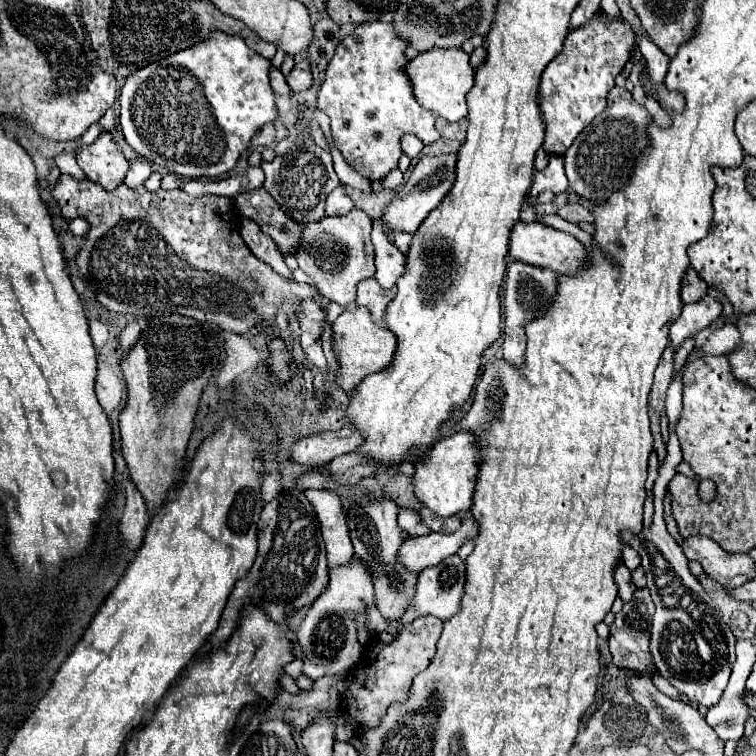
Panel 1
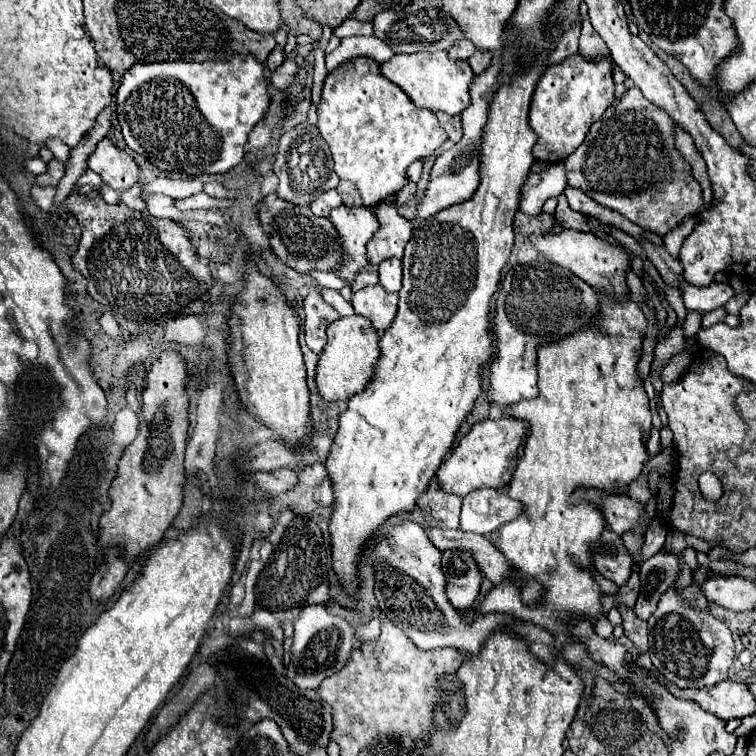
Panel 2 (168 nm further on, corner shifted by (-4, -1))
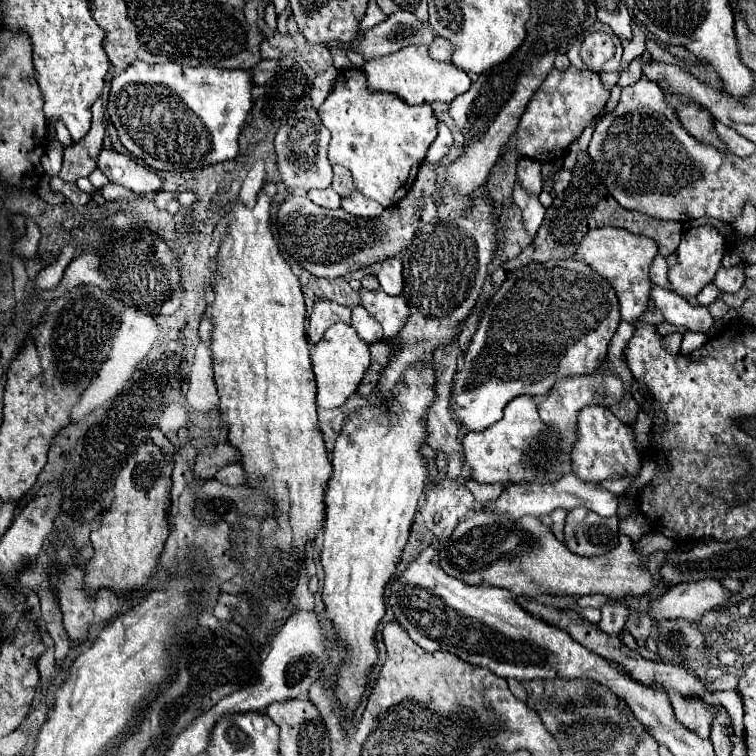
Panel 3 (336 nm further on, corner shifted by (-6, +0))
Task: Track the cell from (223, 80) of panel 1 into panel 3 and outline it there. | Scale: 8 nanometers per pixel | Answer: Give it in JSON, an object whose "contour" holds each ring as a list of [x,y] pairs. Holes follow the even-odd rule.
{"contour":[[[131,63],[111,79],[107,113],[125,149],[157,171],[191,171],[235,159],[239,131],[251,113],[251,73],[241,69]]]}

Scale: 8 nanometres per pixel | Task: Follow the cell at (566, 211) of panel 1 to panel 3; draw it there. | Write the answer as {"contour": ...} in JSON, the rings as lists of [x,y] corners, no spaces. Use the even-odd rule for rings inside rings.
{"contour":[[[657,255],[653,265],[651,265],[651,281],[659,287],[667,287],[669,289],[669,281],[667,281],[667,259],[663,255]]]}

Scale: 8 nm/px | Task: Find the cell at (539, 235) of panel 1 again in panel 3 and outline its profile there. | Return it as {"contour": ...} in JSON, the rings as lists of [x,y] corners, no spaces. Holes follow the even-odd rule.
{"contour":[[[601,227],[601,229],[591,229],[585,235],[575,257],[579,261],[585,261],[593,271],[597,271],[613,285],[621,303],[621,319],[627,323],[635,323],[649,309],[649,291],[651,291],[649,267],[657,253],[659,253],[659,245],[651,237],[633,235],[627,229]]]}

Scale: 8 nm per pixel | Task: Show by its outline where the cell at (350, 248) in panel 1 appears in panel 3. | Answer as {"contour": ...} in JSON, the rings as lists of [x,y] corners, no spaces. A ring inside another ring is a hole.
{"contour":[[[357,189],[351,191],[349,197],[341,199],[341,209],[349,211],[351,215],[357,215],[357,217],[379,217],[383,213],[383,207],[379,203],[361,195],[361,191],[357,191]]]}

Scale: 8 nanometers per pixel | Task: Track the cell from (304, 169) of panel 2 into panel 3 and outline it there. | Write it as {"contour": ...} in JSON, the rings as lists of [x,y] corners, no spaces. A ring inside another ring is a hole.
{"contour":[[[305,107],[303,111],[305,113],[301,119],[297,115],[297,121],[291,125],[289,123],[283,125],[275,137],[281,179],[291,191],[299,191],[299,193],[305,193],[309,189],[327,189],[331,185],[331,177],[333,177],[333,169],[327,159],[329,131],[321,123],[321,119],[313,107]]]}

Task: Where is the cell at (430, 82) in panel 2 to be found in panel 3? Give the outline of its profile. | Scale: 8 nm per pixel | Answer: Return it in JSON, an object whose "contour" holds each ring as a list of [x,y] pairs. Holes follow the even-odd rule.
{"contour":[[[407,45],[387,57],[369,59],[363,63],[361,71],[367,75],[367,87],[371,91],[395,93],[409,105],[421,105],[433,101],[451,103],[457,95],[465,93],[471,87],[471,79],[465,71],[457,71],[457,67],[451,67],[451,63],[429,59],[427,47],[423,45]]]}

